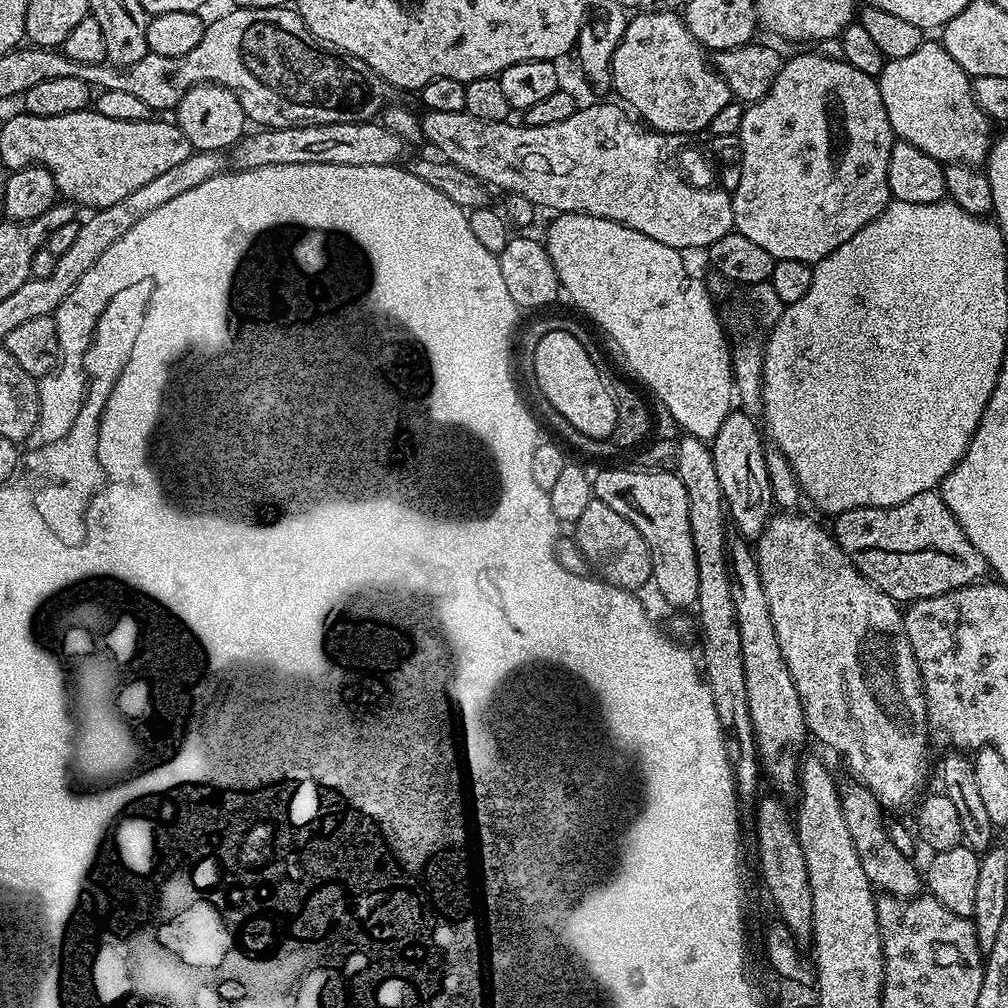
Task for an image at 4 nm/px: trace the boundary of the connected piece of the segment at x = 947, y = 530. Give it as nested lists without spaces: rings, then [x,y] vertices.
[[[936,490],[914,494],[914,498],[889,508],[846,510],[839,513],[835,520],[834,539],[837,548],[855,564],[857,570],[866,579],[876,585],[879,591],[897,602],[911,602],[912,594],[918,594],[918,592],[896,592],[896,586],[892,586],[892,578],[878,574],[878,562],[876,562],[876,558],[872,558],[872,550],[876,550],[876,548],[870,548],[870,546],[880,546],[880,548],[888,546],[888,548],[894,548],[896,554],[902,554],[902,552],[942,552],[942,554],[950,554],[950,556],[958,558],[958,561],[960,558],[968,560],[970,556],[978,560],[979,552],[976,545],[971,544],[966,538],[962,526],[956,521],[955,514],[947,508],[944,499]]]

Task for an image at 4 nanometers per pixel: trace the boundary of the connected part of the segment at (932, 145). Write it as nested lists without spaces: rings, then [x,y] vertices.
[[[925,42],[918,46],[918,50],[914,50],[914,54],[909,54],[906,58],[888,60],[879,74],[878,83],[882,102],[886,106],[886,118],[890,118],[890,126],[899,139],[918,146],[918,150],[930,154],[930,158],[939,160],[943,165],[980,166],[987,161],[994,143],[993,121],[989,120],[988,115],[978,106],[978,102],[972,96],[972,80],[964,73],[962,66],[958,66],[958,62],[950,58],[943,43]]]

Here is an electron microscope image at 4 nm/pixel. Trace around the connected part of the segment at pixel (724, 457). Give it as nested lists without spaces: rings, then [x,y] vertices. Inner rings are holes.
[[[743,410],[729,412],[718,434],[710,442],[727,515],[733,525],[736,523],[737,530],[741,532],[738,532],[739,535],[744,538],[758,538],[764,533],[764,527],[774,512],[772,487],[764,461],[766,448],[760,445],[760,432],[752,419]]]

